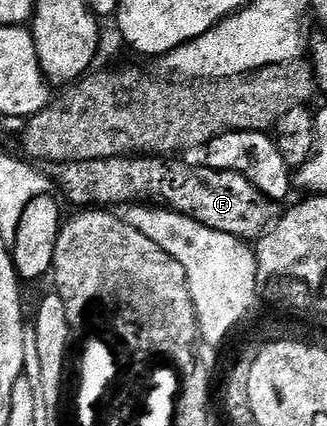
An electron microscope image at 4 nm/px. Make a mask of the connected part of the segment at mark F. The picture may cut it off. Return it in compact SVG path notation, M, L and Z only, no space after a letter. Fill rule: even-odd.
M128 154L114 156L108 160L82 160L81 162L48 163L45 171L54 187L60 188L64 196L75 206L162 206L180 212L209 230L221 230L240 242L253 242L262 236L281 214L280 205L262 194L247 178L233 170L221 170L200 166L194 168L183 158L164 158L150 154Z

